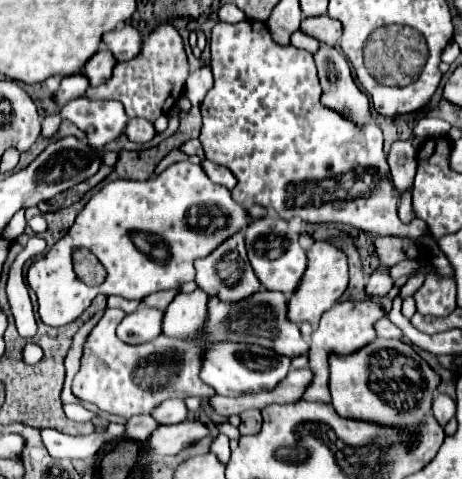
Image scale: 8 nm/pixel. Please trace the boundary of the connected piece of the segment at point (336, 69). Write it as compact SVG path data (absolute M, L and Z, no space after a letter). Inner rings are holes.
M320 43L320 49L314 53L314 63L324 89L322 103L342 111L356 123L370 121L368 97L356 87L346 57L336 47Z

